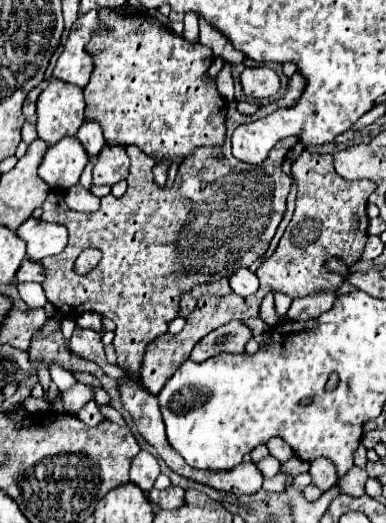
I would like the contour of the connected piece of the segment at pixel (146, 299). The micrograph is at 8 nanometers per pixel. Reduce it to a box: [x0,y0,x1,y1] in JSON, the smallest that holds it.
[41,101,299,495]

